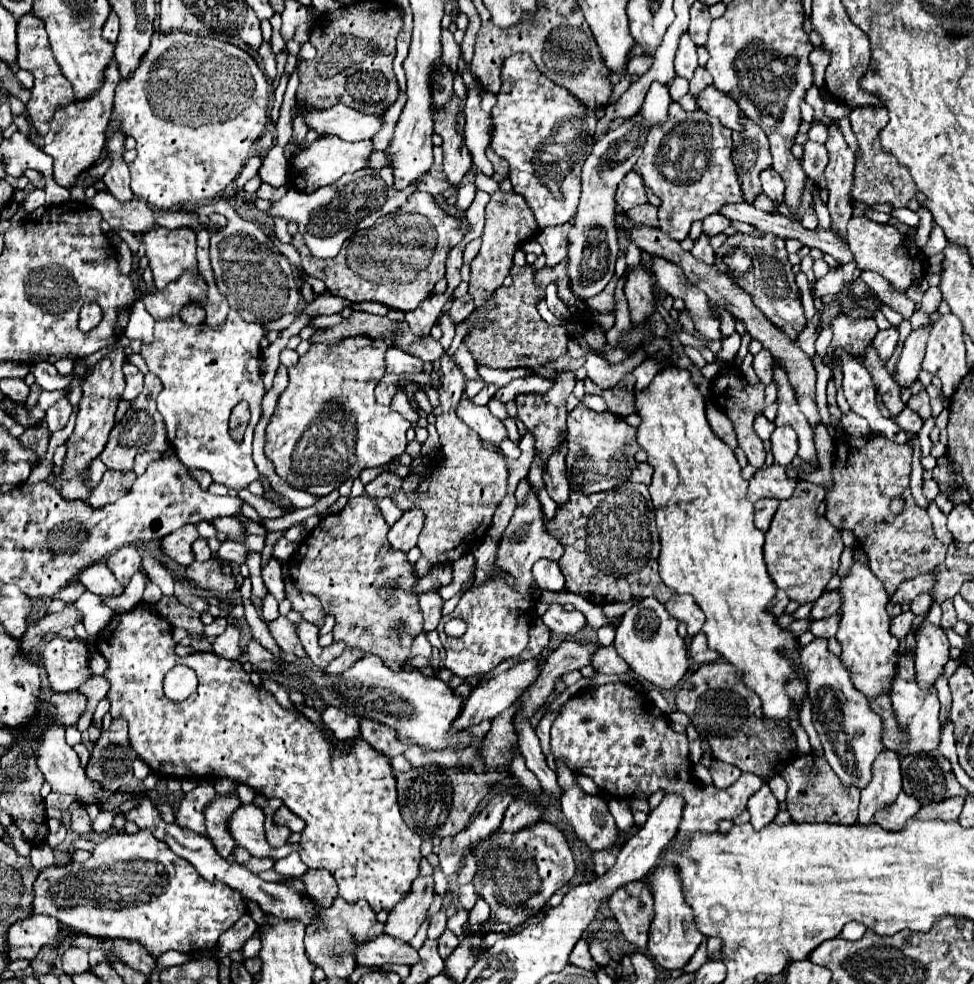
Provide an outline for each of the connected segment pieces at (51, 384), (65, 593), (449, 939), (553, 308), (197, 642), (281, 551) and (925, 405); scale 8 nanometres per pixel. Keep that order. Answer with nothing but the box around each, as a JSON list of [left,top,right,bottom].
[[30,363,74,389],[58,581,86,605],[438,929,458,959],[545,282,570,318],[156,597,212,651],[274,537,298,563],[908,391,930,419]]

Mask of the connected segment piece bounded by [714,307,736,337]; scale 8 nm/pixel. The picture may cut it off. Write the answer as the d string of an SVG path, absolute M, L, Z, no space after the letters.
M714 307L714 311L716 311L716 315L718 315L718 319L720 319L720 331L722 331L722 335L724 337L728 337L728 335L732 335L734 333L734 317L728 313L728 311L724 311L722 307Z

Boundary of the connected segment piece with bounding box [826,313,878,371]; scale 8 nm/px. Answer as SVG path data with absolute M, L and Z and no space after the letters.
M840 313L832 319L832 343L826 349L826 357L838 371L842 371L842 367L838 367L838 359L834 359L834 347L842 347L842 351L850 351L854 359L862 361L862 351L866 351L866 343L870 343L876 333L878 325L874 319L852 321Z

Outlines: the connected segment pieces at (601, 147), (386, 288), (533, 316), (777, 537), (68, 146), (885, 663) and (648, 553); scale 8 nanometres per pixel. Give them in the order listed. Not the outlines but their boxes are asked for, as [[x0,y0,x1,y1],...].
[[566,83,670,301],[290,191,462,313],[464,265,568,369],[764,481,844,605],[44,63,120,189],[836,561,900,697],[546,481,674,605]]

